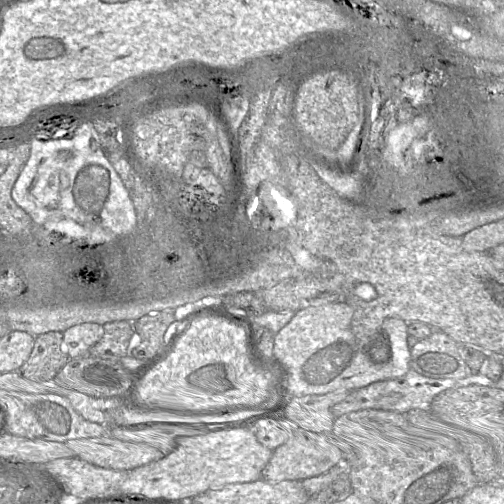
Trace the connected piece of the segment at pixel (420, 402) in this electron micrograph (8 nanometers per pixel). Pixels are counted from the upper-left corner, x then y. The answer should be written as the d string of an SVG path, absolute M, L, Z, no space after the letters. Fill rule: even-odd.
M411 369L402 378L402 389L377 400L373 409L407 413L412 409L430 411L432 401L442 392L472 384L493 386L496 381L480 374L471 374L459 380L453 378L428 378Z

